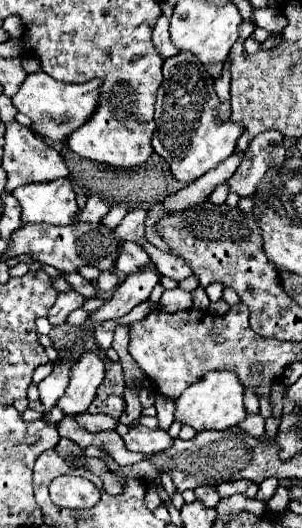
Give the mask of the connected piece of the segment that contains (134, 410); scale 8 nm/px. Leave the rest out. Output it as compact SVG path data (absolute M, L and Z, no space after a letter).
M126 387L126 411L120 417L120 423L124 423L126 427L132 427L134 421L142 413L142 405L138 401L138 391L140 391L140 387Z

